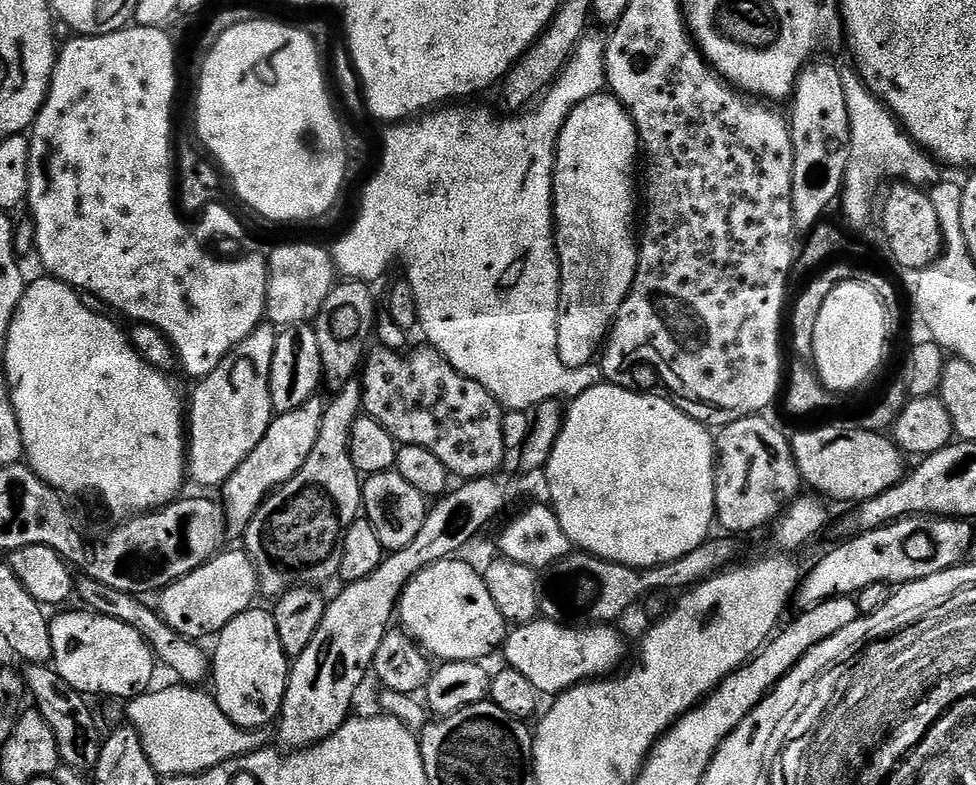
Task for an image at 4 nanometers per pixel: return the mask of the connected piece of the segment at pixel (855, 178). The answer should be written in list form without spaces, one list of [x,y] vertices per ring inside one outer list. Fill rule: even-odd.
[[[841,67],[840,77],[842,77],[842,90],[846,92],[846,114],[850,116],[850,158],[852,159],[844,175],[842,204],[844,200],[844,212],[848,215],[849,222],[860,224],[872,212],[872,195],[875,194],[880,180],[889,176],[889,181],[900,181],[911,184],[914,188],[928,190],[932,185],[941,183],[940,171],[942,168],[919,144],[915,144],[908,137],[907,132],[904,131],[900,121],[893,116],[892,111],[864,85],[864,81],[860,79],[855,67]]]

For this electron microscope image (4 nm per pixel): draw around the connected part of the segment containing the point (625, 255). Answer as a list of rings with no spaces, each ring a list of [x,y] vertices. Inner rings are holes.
[[[607,91],[594,94],[586,98],[586,102],[578,102],[566,118],[562,126],[562,134],[556,143],[556,161],[552,171],[552,203],[554,205],[554,235],[556,237],[556,256],[560,260],[560,305],[558,306],[558,358],[562,366],[570,370],[584,368],[592,359],[597,359],[598,353],[603,349],[608,333],[612,330],[612,321],[615,320],[622,302],[626,302],[626,294],[630,294],[630,286],[634,286],[634,278],[638,270],[638,258],[640,249],[638,247],[638,180],[636,184],[636,164],[638,168],[638,157],[641,155],[640,135],[636,132],[634,122],[627,110],[618,102],[618,98]]]

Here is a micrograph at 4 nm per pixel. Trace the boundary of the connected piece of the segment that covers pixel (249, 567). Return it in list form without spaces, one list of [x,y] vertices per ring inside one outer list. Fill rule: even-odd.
[[[239,547],[221,551],[181,580],[176,580],[159,593],[158,613],[180,636],[191,641],[203,641],[203,636],[215,637],[238,614],[253,607],[260,583],[248,553]],[[237,548],[237,549],[236,549]]]

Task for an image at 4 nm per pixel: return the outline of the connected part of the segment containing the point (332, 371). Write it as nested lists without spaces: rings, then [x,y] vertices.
[[[349,279],[340,283],[332,287],[326,302],[322,302],[322,310],[314,321],[316,337],[318,338],[318,354],[322,354],[322,384],[325,389],[328,387],[329,393],[332,394],[340,392],[342,386],[346,386],[346,382],[357,379],[366,359],[366,353],[370,348],[368,339],[371,341],[374,336],[378,313],[378,306],[372,301],[372,292],[368,289],[371,287],[367,283]]]

